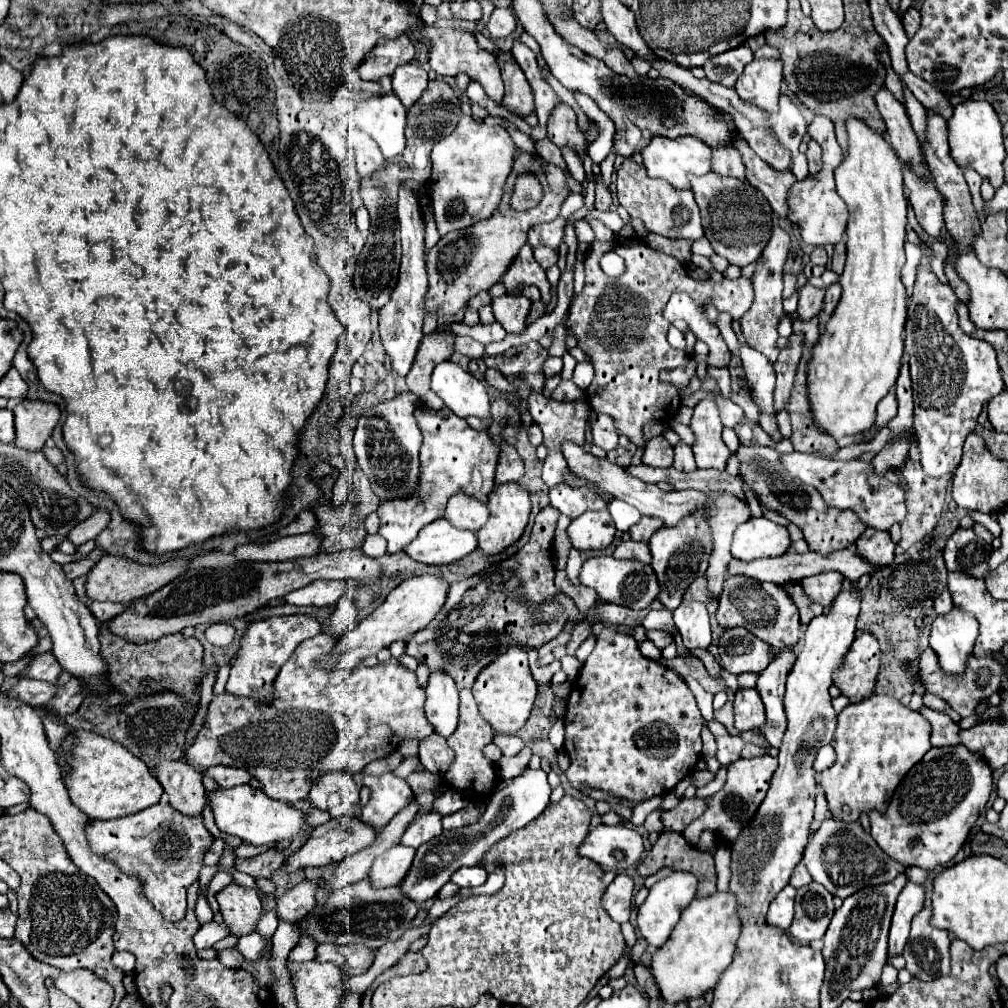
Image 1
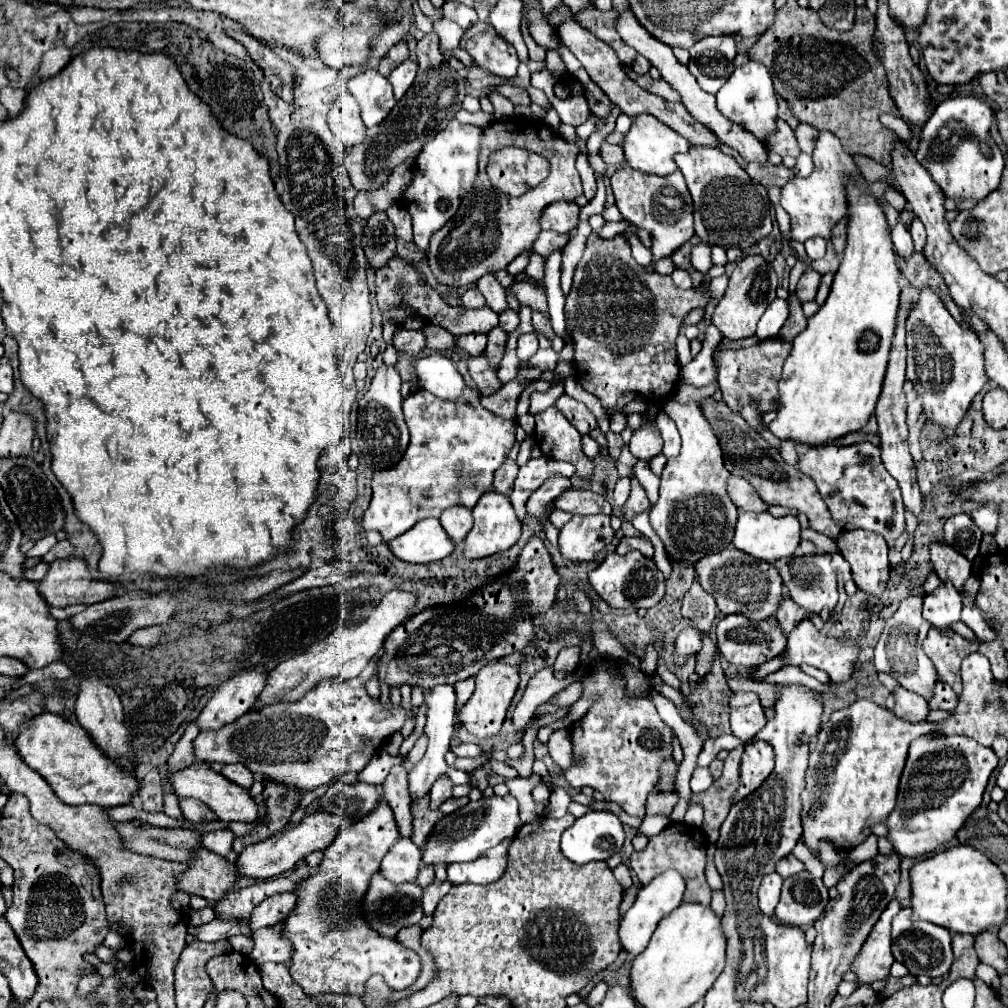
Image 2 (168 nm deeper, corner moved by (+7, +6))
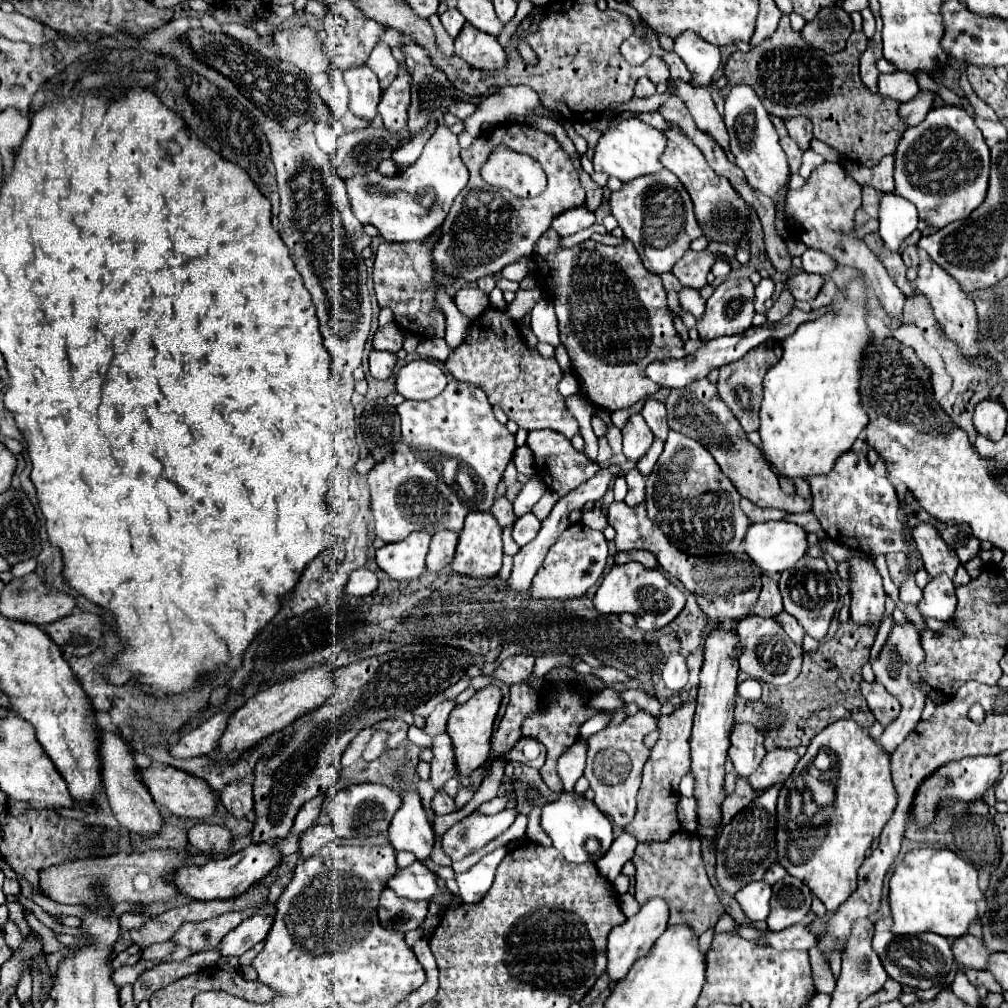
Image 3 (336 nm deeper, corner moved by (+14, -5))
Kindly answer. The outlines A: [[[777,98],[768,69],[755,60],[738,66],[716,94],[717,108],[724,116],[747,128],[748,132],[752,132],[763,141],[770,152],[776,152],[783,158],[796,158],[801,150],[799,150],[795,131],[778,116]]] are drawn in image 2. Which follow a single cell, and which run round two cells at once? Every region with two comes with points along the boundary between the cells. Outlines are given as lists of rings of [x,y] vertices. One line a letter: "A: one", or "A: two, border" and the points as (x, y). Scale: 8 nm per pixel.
A: two, border (777, 115), (774, 118), (775, 128), (763, 140)

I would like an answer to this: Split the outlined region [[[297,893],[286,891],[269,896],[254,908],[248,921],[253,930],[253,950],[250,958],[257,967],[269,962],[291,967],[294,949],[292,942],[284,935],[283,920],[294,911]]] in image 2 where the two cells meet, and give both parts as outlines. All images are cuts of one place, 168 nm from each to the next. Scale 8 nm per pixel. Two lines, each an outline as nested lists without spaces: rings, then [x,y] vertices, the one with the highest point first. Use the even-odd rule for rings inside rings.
[[[286,891],[269,896],[254,908],[248,921],[253,931],[267,926],[283,923],[283,920],[294,911],[297,903],[297,893]]]
[[[283,923],[256,929],[251,938],[253,950],[250,958],[257,967],[269,962],[282,964],[285,969],[291,967],[294,949],[292,942],[284,935]]]

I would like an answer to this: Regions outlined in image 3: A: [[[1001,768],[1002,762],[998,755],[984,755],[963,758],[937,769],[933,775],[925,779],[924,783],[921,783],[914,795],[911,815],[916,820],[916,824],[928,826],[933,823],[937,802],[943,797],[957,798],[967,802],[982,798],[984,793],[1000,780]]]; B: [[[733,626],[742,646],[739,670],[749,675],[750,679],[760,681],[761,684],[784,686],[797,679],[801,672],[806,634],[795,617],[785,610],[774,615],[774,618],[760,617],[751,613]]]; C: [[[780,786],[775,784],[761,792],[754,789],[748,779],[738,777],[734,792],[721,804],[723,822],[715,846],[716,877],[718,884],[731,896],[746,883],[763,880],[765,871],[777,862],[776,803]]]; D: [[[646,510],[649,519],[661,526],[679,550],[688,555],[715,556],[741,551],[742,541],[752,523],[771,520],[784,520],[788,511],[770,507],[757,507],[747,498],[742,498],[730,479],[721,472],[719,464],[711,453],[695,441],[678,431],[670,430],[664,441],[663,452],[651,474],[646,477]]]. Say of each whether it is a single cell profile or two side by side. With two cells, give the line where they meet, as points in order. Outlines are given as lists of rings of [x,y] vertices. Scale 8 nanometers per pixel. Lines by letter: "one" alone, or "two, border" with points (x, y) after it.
A: one
B: two, border (774, 618), (793, 641), (802, 644)
C: two, border (762, 792), (742, 808), (722, 826)
D: two, border (742, 498), (739, 501), (740, 509), (752, 522)

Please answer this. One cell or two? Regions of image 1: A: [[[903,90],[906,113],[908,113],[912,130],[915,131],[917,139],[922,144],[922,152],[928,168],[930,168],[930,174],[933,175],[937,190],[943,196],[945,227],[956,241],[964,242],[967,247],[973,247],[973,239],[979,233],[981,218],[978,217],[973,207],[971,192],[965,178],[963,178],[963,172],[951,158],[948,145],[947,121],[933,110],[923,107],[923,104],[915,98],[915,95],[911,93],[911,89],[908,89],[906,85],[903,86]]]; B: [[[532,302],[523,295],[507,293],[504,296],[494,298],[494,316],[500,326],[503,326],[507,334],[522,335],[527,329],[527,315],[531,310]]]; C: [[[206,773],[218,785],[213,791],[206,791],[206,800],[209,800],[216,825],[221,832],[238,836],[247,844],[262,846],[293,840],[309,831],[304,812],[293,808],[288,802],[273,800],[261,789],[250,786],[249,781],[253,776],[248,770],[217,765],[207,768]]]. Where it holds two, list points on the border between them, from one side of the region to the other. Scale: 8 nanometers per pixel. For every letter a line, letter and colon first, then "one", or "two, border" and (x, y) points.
A: two, border (926, 109), (925, 127), (924, 144)
B: one
C: two, border (248, 783), (241, 783), (232, 787), (218, 787)

